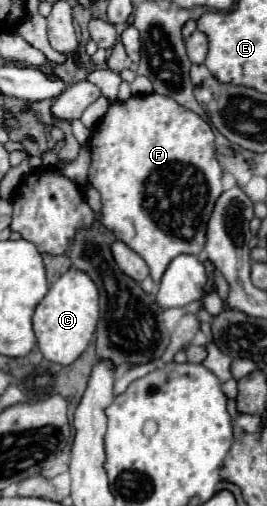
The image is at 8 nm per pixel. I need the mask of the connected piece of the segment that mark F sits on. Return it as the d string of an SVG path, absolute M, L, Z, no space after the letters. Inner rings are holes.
M145 94L131 96L125 102L113 102L103 122L93 132L91 142L89 182L99 190L103 204L103 226L109 228L117 240L135 250L149 266L151 278L159 284L167 264L177 254L201 254L205 244L207 220L221 186L221 166L215 156L215 136L207 120L183 108L171 96Z

